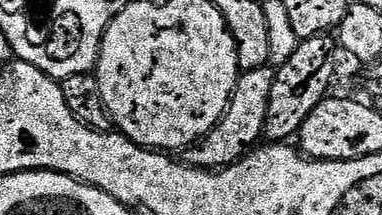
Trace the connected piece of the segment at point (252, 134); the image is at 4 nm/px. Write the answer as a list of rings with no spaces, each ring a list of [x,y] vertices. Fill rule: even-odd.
[[[271,66],[252,68],[240,75],[239,85],[235,88],[231,105],[219,120],[218,126],[190,149],[189,160],[194,167],[208,170],[228,168],[238,160],[244,159],[262,141],[259,139],[264,139],[271,95],[277,87],[276,75],[276,69]]]

